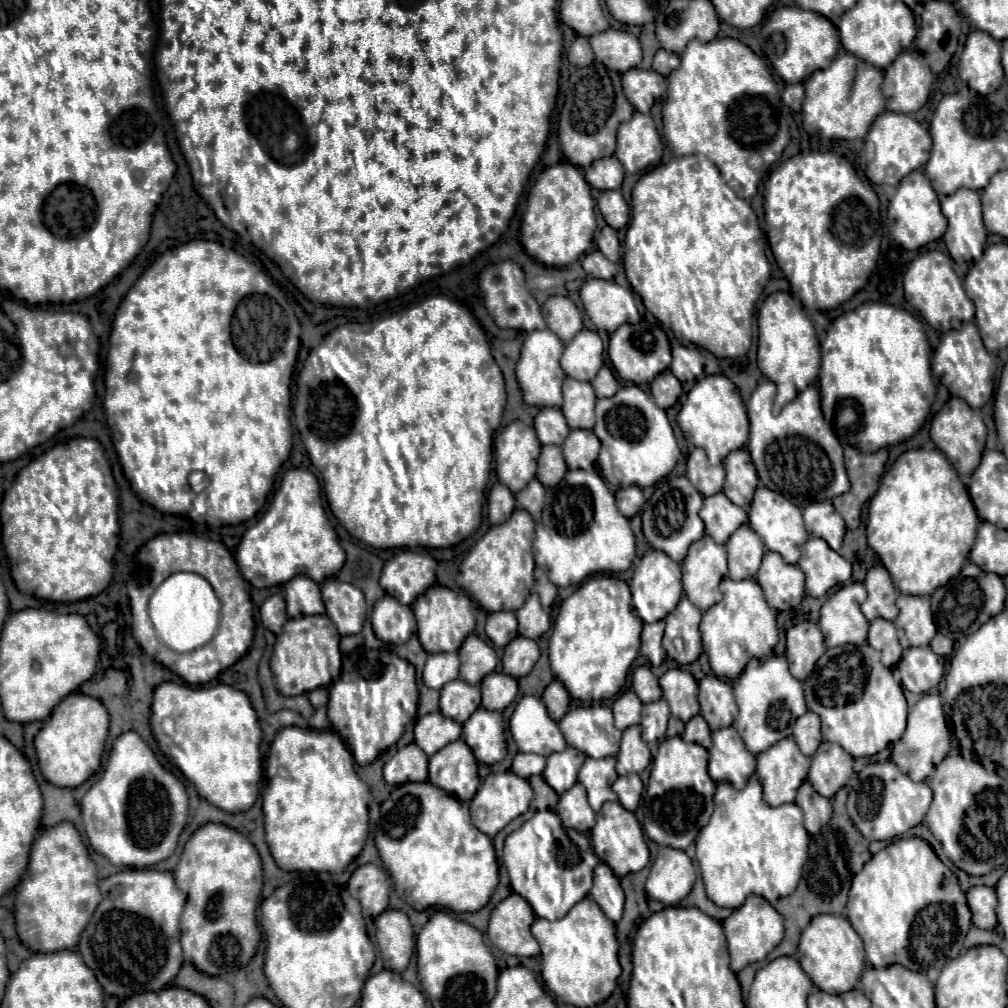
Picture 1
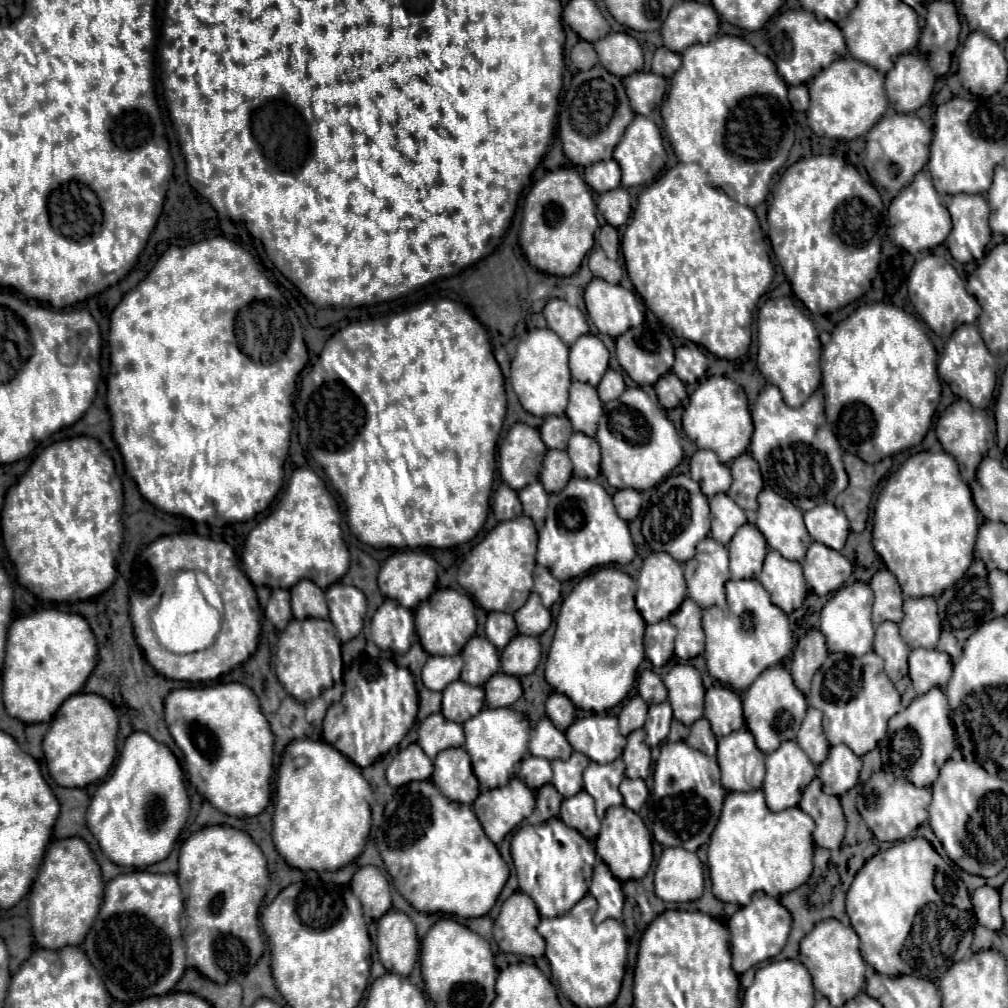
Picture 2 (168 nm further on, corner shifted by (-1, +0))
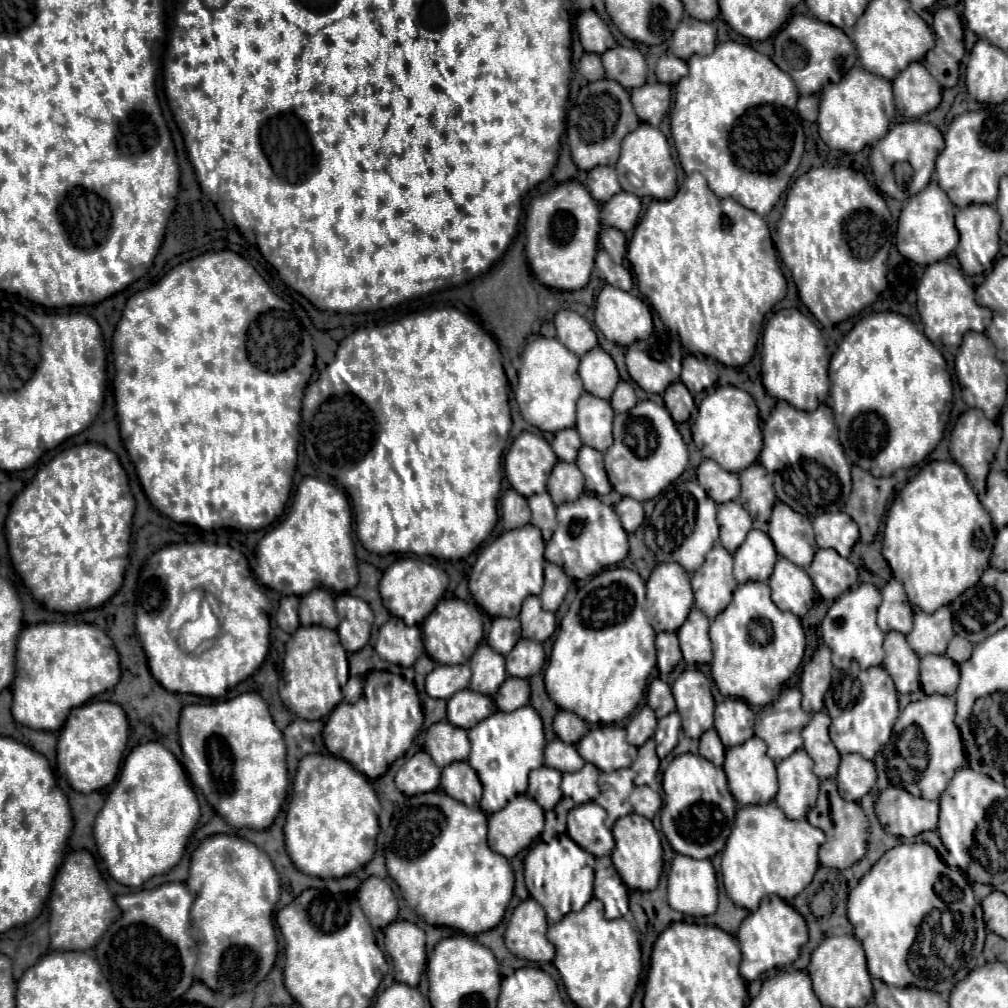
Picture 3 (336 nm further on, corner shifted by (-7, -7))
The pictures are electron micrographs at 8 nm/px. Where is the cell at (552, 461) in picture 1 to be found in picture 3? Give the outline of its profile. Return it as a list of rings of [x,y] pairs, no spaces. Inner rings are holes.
[[[558,461],[548,479],[548,493],[552,495],[556,507],[560,503],[576,501],[582,495],[582,491],[584,491],[584,475],[580,475],[576,463]]]

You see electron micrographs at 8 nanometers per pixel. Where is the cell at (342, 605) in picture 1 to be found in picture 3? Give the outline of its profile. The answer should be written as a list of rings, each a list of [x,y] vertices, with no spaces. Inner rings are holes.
[[[344,593],[336,597],[336,611],[340,615],[338,635],[342,641],[342,647],[348,653],[362,649],[370,639],[370,629],[374,623],[374,615],[368,603]]]

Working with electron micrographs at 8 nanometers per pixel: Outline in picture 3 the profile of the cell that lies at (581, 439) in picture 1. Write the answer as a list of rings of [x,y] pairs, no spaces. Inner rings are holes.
[[[582,447],[576,459],[576,465],[584,473],[586,479],[586,491],[596,495],[606,495],[612,491],[612,485],[608,481],[608,475],[604,471],[604,455],[596,451],[594,447]]]

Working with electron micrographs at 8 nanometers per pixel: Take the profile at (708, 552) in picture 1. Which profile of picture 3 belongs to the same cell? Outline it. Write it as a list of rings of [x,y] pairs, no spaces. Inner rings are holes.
[[[716,543],[706,555],[704,565],[692,575],[694,605],[704,611],[708,619],[714,619],[732,601],[736,585],[732,575],[732,555]]]

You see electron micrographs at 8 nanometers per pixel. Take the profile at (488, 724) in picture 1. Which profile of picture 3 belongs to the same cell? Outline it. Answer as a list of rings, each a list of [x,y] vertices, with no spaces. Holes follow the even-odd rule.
[[[530,705],[512,713],[492,713],[488,719],[484,719],[484,723],[478,723],[472,727],[472,731],[468,731],[468,739],[472,743],[468,763],[478,773],[484,787],[480,809],[488,815],[492,811],[500,811],[508,799],[524,795],[528,789],[528,773],[544,765],[544,727],[540,715]]]

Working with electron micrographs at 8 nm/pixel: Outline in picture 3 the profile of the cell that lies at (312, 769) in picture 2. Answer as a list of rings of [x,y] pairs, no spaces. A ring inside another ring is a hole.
[[[306,755],[298,763],[292,801],[286,813],[286,849],[298,871],[312,877],[346,877],[374,857],[380,801],[364,775],[348,761]]]

